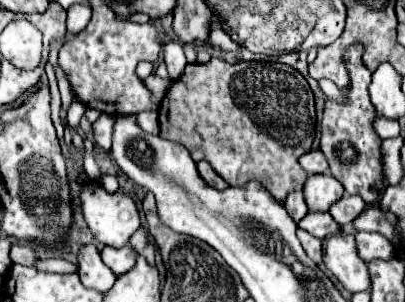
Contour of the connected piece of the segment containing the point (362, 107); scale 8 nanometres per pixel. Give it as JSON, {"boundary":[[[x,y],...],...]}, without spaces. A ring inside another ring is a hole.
{"boundary":[[[361,45],[349,47],[345,53],[345,63],[349,67],[351,83],[345,87],[345,103],[337,101],[327,101],[325,111],[323,111],[323,121],[321,121],[321,151],[325,153],[329,161],[329,171],[333,177],[337,177],[347,195],[359,195],[367,205],[373,205],[379,201],[385,181],[381,173],[381,137],[373,129],[373,121],[377,117],[375,107],[369,99],[367,87],[371,81],[371,71],[361,63]]]}

